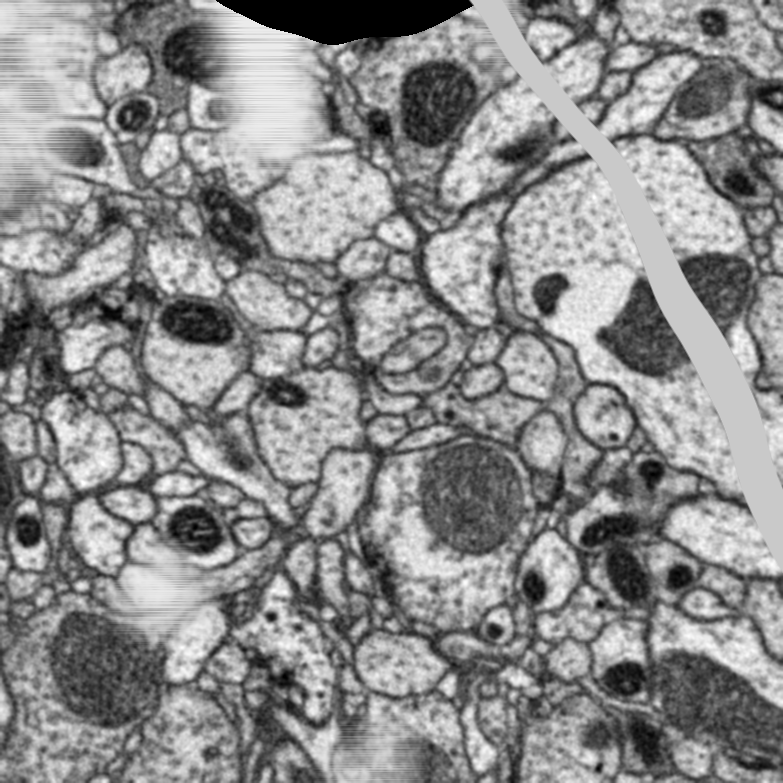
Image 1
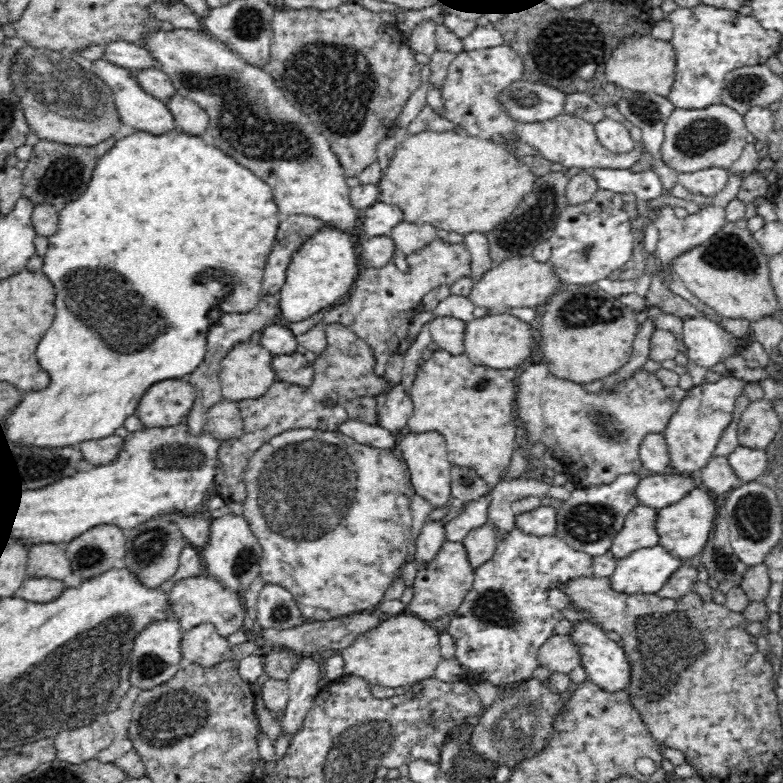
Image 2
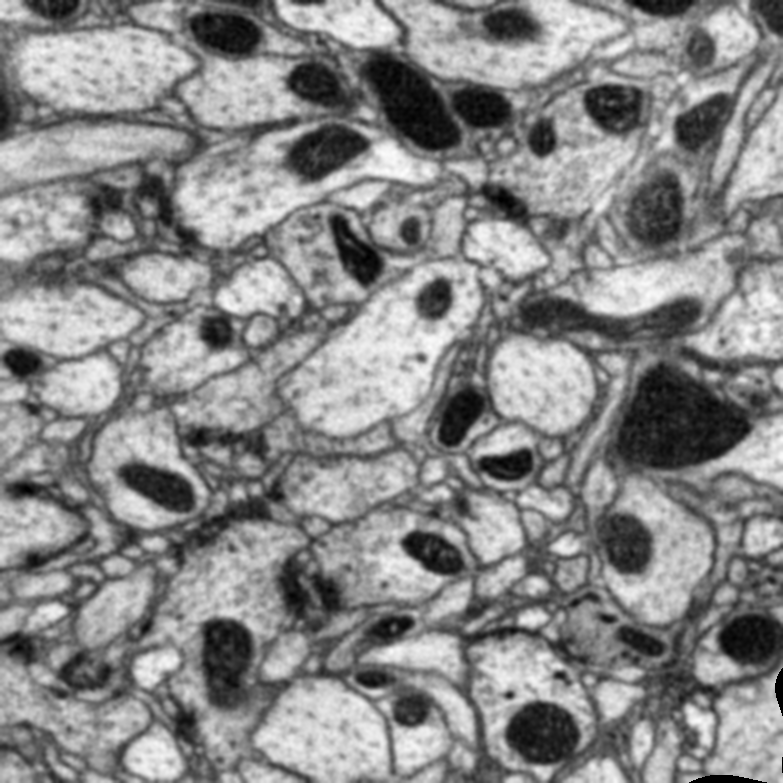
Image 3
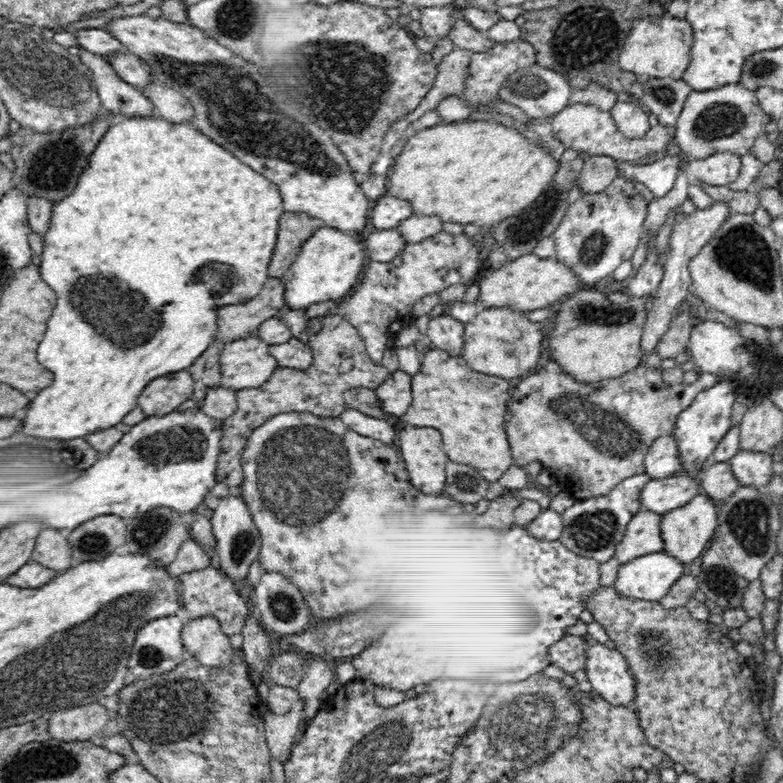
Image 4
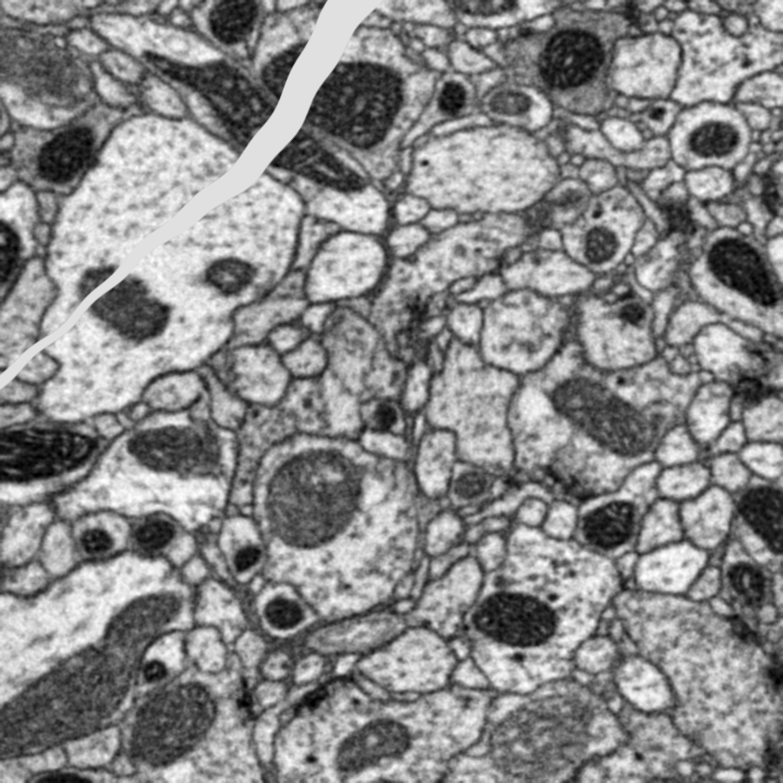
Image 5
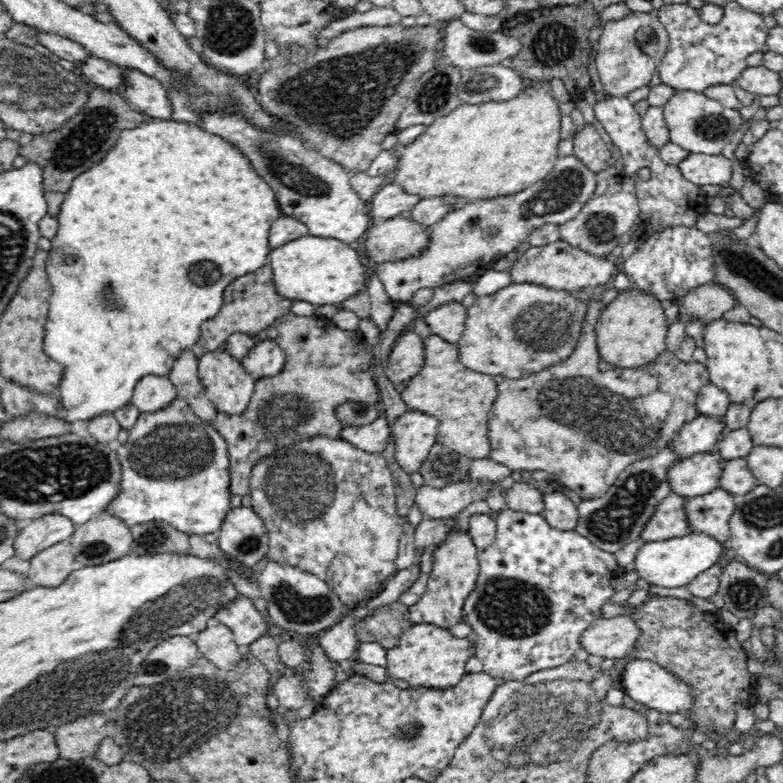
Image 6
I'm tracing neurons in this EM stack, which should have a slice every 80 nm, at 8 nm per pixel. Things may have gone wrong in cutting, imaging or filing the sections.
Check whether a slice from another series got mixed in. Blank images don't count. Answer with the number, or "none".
3

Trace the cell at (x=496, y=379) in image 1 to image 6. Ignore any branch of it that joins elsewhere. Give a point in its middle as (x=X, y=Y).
(x=265, y=359)

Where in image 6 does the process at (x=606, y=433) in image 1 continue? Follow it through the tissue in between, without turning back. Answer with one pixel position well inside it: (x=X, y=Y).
(x=154, y=393)

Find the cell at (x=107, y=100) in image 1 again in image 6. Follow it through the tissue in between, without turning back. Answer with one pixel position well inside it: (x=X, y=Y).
(x=627, y=55)

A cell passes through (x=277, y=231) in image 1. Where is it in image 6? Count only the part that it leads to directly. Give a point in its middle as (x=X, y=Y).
(x=483, y=151)

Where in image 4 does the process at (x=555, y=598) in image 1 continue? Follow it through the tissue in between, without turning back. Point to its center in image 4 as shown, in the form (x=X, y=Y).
(x=237, y=543)

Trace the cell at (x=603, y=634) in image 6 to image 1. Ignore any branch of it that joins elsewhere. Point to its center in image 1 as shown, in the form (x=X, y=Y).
(x=228, y=664)

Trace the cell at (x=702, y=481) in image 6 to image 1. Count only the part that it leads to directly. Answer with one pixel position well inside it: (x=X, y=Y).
(x=132, y=504)

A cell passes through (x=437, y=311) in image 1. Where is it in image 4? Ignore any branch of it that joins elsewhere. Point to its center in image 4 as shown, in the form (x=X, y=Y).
(x=388, y=293)

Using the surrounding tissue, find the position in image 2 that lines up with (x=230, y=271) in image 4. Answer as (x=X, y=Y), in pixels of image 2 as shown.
(x=228, y=276)

